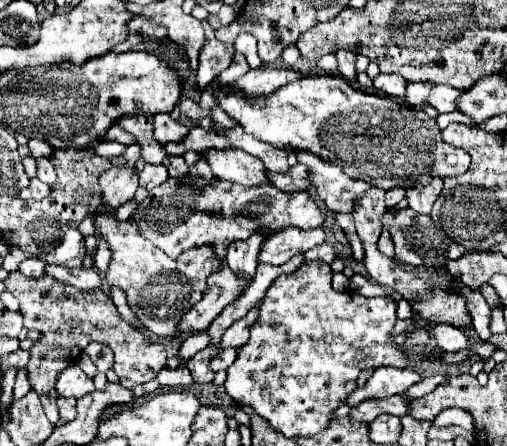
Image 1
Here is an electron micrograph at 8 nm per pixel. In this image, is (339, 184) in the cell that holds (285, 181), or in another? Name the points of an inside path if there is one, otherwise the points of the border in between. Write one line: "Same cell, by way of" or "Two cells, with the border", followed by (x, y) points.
Two cells, with the border (299, 163), (303, 164), (304, 166), (307, 166), (308, 178), (309, 181), (312, 183), (311, 191)

